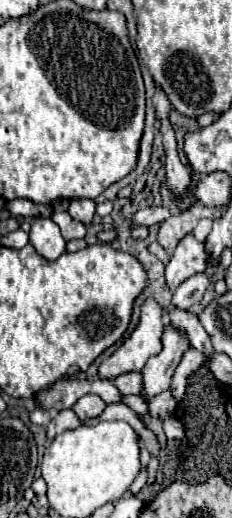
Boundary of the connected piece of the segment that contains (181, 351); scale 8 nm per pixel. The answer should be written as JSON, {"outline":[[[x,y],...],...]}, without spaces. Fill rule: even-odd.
{"outline":[[[168,324],[162,336],[162,352],[158,356],[152,356],[142,370],[144,394],[148,398],[170,388],[174,370],[188,350],[190,350],[188,338],[178,328]]]}

